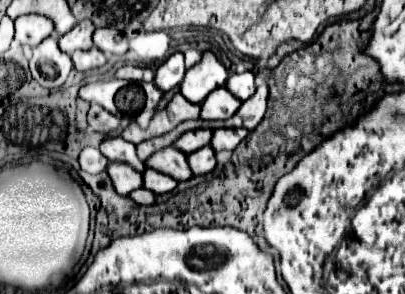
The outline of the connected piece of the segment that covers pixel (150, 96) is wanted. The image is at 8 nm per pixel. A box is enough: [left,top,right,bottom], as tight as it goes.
[139,82,163,110]

